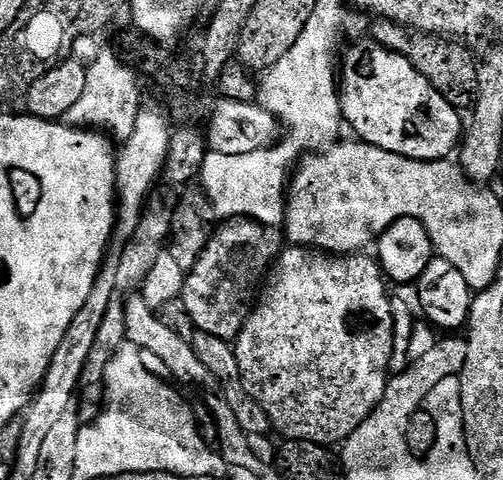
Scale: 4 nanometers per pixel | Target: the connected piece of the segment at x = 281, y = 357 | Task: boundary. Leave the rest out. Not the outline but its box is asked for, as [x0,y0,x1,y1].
[233,246,394,446]

